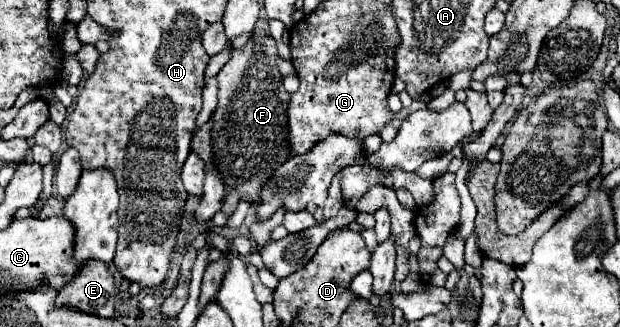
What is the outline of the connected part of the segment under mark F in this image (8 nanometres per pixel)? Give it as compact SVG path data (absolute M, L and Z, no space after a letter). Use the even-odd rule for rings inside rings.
M254 32L246 46L232 52L232 58L216 78L218 106L210 116L214 168L228 192L236 190L240 196L250 196L250 204L254 206L270 174L274 174L282 162L290 160L290 136L286 126L290 94L284 90L282 76L276 68L276 42L264 32Z

